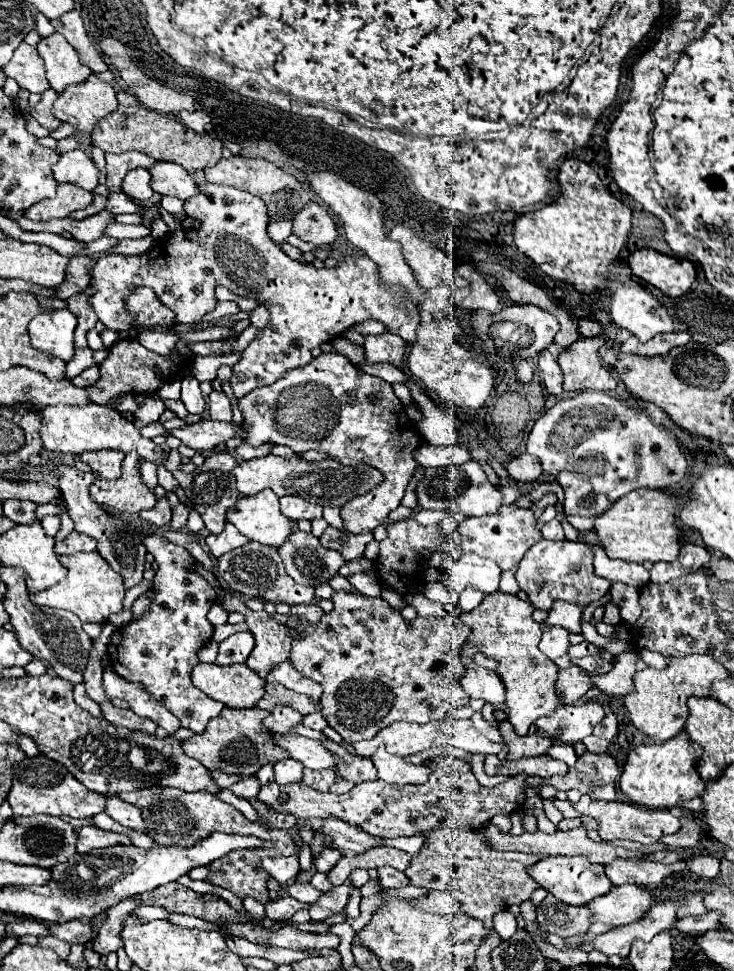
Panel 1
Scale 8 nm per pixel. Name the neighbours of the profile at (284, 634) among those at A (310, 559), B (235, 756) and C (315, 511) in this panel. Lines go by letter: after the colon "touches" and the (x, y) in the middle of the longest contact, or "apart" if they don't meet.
A: apart
B: apart
C: apart

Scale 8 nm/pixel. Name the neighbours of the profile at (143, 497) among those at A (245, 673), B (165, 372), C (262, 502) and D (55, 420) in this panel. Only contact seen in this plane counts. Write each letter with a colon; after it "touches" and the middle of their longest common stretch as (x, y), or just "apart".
A: apart
B: apart
C: apart
D: touches (136, 453)

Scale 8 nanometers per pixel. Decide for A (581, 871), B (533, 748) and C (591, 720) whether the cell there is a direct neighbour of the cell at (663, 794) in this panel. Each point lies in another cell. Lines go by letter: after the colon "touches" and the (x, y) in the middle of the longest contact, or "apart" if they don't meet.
A: apart
B: apart
C: apart

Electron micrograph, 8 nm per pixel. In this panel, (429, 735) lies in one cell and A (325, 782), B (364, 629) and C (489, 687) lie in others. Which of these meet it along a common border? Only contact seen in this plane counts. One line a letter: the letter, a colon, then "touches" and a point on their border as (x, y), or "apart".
A: apart
B: touches (395, 722)
C: apart

